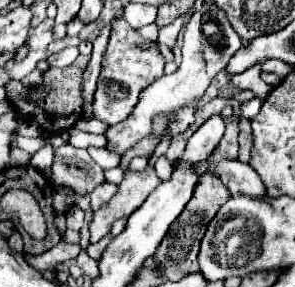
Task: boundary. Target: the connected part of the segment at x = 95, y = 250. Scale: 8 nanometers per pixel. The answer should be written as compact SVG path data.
M107 235L107 237L103 237L99 243L95 243L95 245L91 245L91 247L87 247L87 255L89 257L93 257L95 261L99 261L101 259L101 255L103 255L103 251L107 249L107 245L109 245L109 241L113 239L113 235Z

